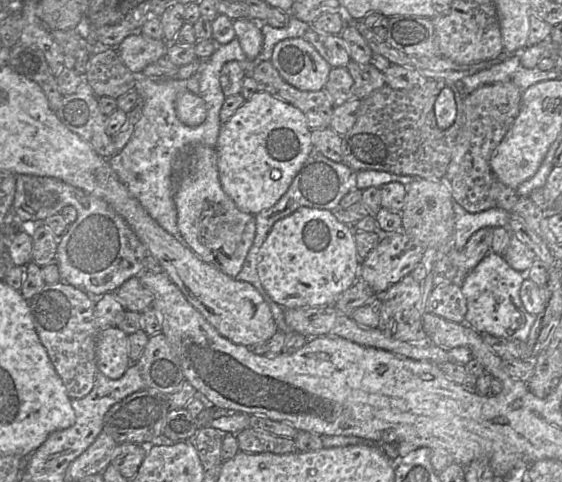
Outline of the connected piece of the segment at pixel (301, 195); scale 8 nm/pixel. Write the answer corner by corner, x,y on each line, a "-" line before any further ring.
314,147
311,150
306,161
304,162
302,168
293,179
287,192
280,198
280,200
274,206
255,215
255,223
256,223
255,238
245,258
242,269
235,279
239,281
248,282
258,290
258,292
265,300
265,302
270,307
278,331
282,331
286,335
295,333
285,322
284,319
285,309
279,306
269,296
269,294
262,286
258,276
257,267
259,263
260,250
273,225
278,220
292,214
298,208
304,206
309,208
324,209
324,210
331,211
339,206
340,200
346,194
348,194
350,191
356,188
363,191
369,187
382,187
383,185
390,182
399,182
402,183
403,185
407,185
412,181
414,181
416,178
421,178
421,177
396,175
389,172
378,171
378,170
362,170
359,172
355,172
354,170
344,165
342,162
339,163
330,160

